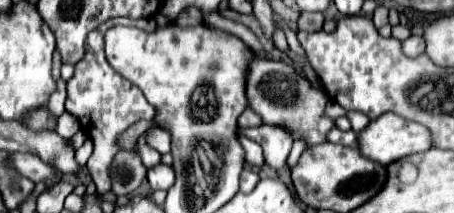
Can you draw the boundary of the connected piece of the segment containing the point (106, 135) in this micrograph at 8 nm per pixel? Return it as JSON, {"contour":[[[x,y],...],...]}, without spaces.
{"contour":[[[114,17],[104,21],[102,25],[98,25],[92,33],[88,33],[86,39],[86,53],[84,57],[74,65],[74,75],[72,79],[66,83],[68,85],[68,99],[66,99],[66,111],[76,115],[82,123],[82,129],[88,131],[90,139],[94,141],[94,153],[88,159],[86,167],[96,183],[96,189],[100,193],[110,191],[110,175],[108,175],[108,167],[112,163],[112,157],[116,155],[116,151],[120,149],[116,139],[122,131],[126,131],[132,123],[140,121],[140,119],[154,119],[156,109],[146,101],[146,97],[140,93],[140,89],[136,89],[128,79],[120,77],[106,61],[104,57],[104,33],[114,25],[130,25],[130,27],[138,27],[142,31],[154,31],[156,29],[156,19],[154,17],[146,17],[146,19],[126,19],[126,17]]]}

